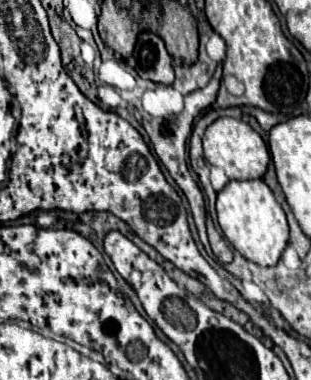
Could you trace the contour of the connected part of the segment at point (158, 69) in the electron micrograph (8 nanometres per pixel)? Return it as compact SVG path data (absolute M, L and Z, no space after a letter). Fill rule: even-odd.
M152 31L140 33L132 57L134 57L134 69L140 77L156 83L172 85L174 81L172 57L166 51L164 41L156 33Z

